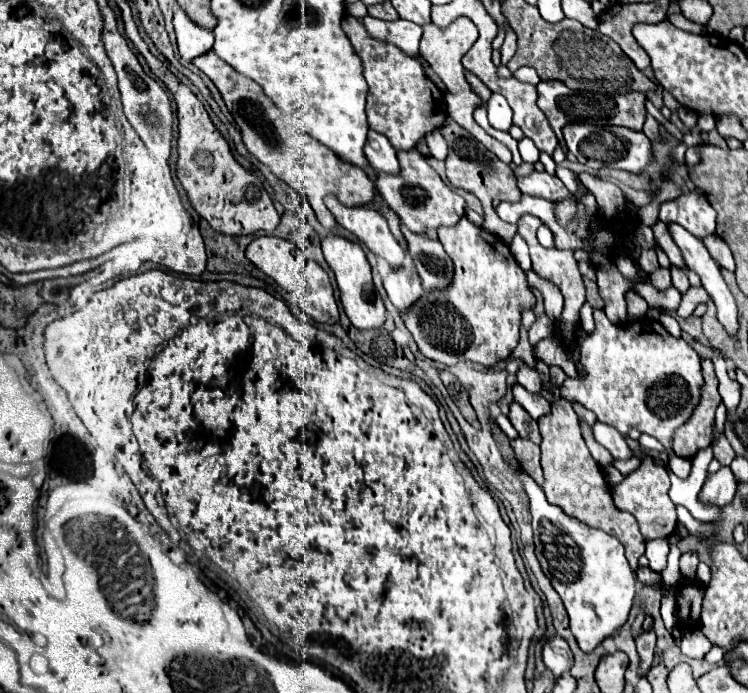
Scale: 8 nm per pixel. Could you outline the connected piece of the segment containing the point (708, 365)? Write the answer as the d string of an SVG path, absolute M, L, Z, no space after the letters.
M702 358L702 376L704 386L700 390L700 404L692 412L690 420L682 424L672 438L672 450L680 458L694 458L702 448L708 448L714 440L714 412L720 404L718 378L714 374L714 364L708 358Z

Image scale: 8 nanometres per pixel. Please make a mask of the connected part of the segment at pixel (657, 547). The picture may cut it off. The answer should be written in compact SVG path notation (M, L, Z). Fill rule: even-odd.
M648 540L646 542L646 558L650 560L650 568L654 572L662 572L666 568L666 540Z

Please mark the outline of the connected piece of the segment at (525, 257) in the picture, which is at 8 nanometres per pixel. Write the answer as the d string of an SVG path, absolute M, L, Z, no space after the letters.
M518 234L513 238L510 244L510 252L512 252L512 256L514 256L516 262L518 262L518 266L520 266L524 272L528 272L528 270L532 268L527 243L525 243L525 240Z

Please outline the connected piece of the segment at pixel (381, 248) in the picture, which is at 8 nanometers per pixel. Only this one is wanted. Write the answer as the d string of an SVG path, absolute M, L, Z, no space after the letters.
M336 196L324 198L326 208L332 212L334 220L350 230L354 236L358 236L370 252L386 258L392 268L398 268L404 264L406 252L398 244L398 240L392 236L386 218L372 208L348 208L336 200Z

